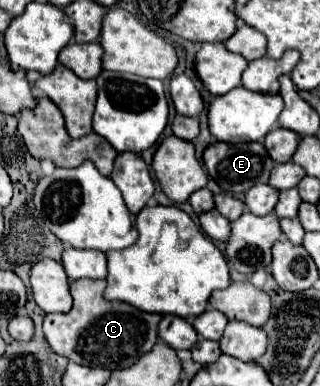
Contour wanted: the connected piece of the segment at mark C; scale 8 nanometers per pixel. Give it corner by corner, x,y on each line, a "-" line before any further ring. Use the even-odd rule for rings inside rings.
72,280
70,294
74,306
68,314
46,314
44,336
50,348
70,362
84,366
104,366
108,370
132,366
140,354
150,352
158,340
160,314
142,312
126,302
110,302
104,294
106,280

